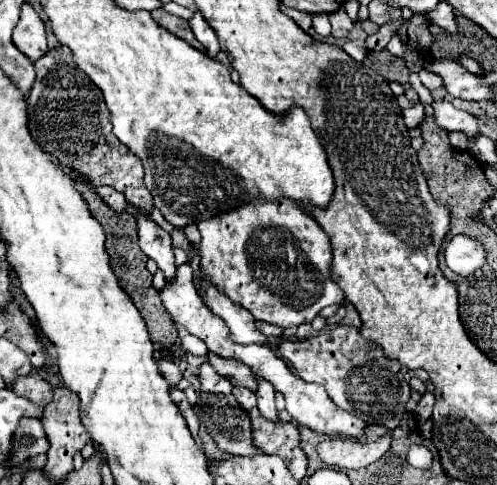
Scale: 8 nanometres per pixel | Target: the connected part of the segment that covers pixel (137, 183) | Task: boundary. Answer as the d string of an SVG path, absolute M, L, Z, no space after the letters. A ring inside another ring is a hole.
M51 49L35 61L35 73L37 79L27 97L29 131L35 143L45 153L53 155L61 165L69 165L89 177L93 185L115 187L131 205L151 209L153 199L143 183L143 165L139 163L139 157L111 133L109 111L103 95L85 73L77 71L71 49Z

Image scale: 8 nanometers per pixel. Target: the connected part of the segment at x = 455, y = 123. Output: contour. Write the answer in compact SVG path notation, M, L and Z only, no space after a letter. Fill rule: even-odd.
M447 101L433 103L433 111L435 111L435 121L439 127L447 131L463 131L469 141L473 141L479 135L479 127L477 127L479 121L471 113L455 109Z

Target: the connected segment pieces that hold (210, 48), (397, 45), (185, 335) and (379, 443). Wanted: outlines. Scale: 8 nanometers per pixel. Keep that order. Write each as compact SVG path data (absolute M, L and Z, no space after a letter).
M195 11L193 19L189 21L191 25L191 31L195 33L197 41L207 49L207 55L209 57L215 57L217 51L219 51L219 41L217 41L217 35L215 31L209 27L209 23L203 19L203 15L199 11Z
M393 33L391 41L389 41L389 45L387 45L387 51L389 51L391 55L395 55L395 57L402 57L408 46L403 43L400 35L401 33Z
M177 325L177 329L179 329L179 339L181 339L183 351L187 351L187 353L191 353L191 355L199 355L199 357L205 357L205 355L209 353L207 347L205 347L197 337L191 337L189 331L183 331L181 325Z
M385 435L372 443L361 443L355 439L329 437L319 444L319 457L327 467L359 469L377 461L391 445L391 438Z

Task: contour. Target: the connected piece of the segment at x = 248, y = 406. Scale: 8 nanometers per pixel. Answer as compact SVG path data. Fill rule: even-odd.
M235 387L235 389L233 389L233 395L237 397L239 407L245 409L245 411L251 411L251 409L257 405L255 393L253 393L251 389L247 389L247 387Z

